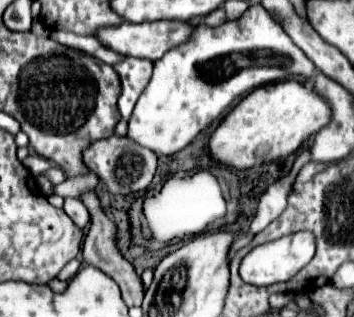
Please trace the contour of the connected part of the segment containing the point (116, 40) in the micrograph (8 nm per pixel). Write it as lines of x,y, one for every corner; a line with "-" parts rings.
123,22
119,26
103,26
97,28
95,38
105,46
111,48
123,56
137,56
137,58
147,58
147,60
159,60
167,50
171,50
173,46
179,46
181,42
189,40
189,34
193,32
193,26
189,26
187,22
145,22
145,24
129,24

